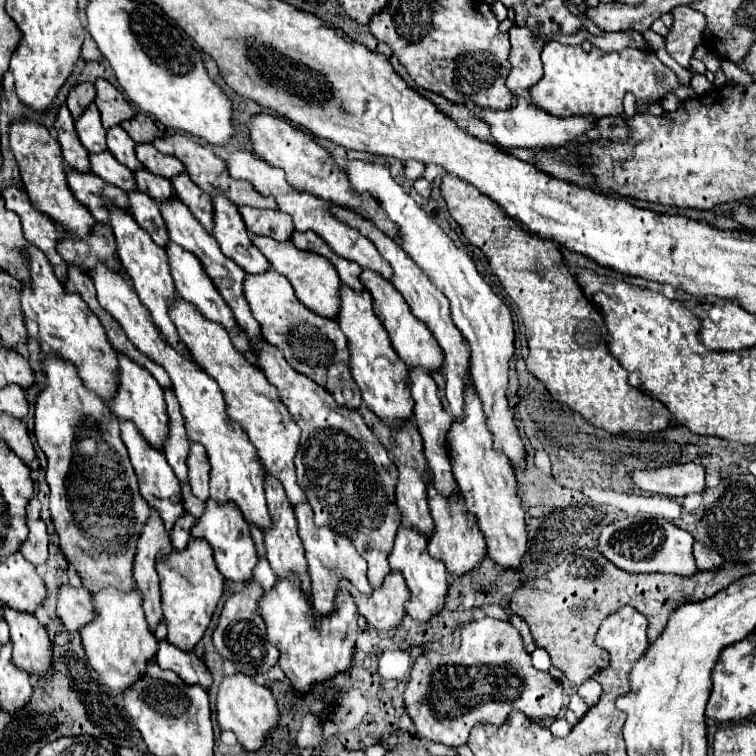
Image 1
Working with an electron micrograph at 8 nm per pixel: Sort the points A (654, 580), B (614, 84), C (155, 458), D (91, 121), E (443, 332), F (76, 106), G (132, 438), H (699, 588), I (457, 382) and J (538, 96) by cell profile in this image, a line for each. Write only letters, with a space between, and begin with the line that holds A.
A H
B J
C G
D
E I
F

